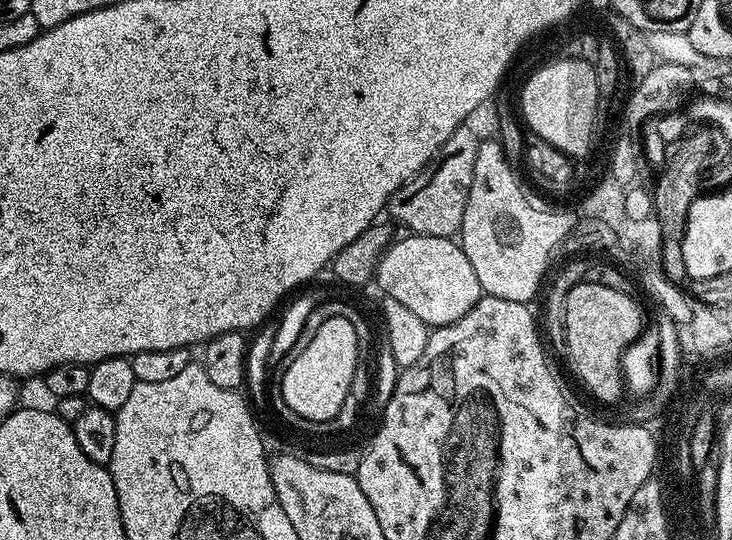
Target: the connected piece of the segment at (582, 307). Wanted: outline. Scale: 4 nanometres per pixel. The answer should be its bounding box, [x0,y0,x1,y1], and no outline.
[564,284,646,404]

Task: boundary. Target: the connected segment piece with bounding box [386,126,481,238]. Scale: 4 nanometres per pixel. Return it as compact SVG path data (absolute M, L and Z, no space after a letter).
M462 126L446 138L434 157L431 167L421 170L418 175L407 180L388 200L387 215L392 215L409 233L417 236L433 236L434 238L452 238L462 226L462 214L466 214L466 198L470 198L470 182L474 182L474 158L478 158L478 146L481 139L473 131Z

